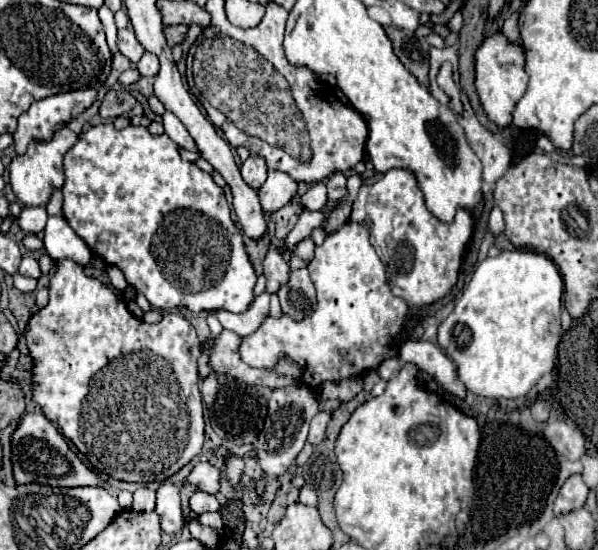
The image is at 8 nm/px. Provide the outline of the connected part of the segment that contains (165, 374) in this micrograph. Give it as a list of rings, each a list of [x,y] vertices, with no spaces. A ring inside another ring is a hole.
[[[59,260],[57,262],[57,272],[51,276],[49,284],[49,304],[39,310],[39,314],[31,316],[27,332],[27,346],[29,346],[29,356],[33,360],[33,366],[29,368],[31,380],[33,380],[33,390],[35,390],[35,402],[43,408],[45,416],[59,428],[59,432],[71,440],[79,452],[85,454],[85,458],[91,462],[91,466],[115,480],[123,482],[165,482],[169,476],[177,474],[185,464],[189,464],[203,448],[203,434],[205,434],[205,418],[203,418],[203,400],[199,392],[199,376],[197,376],[197,358],[201,354],[199,350],[199,338],[195,334],[193,324],[179,312],[167,312],[161,322],[157,324],[147,324],[139,318],[135,318],[123,300],[123,296],[113,288],[97,278],[91,278],[83,272],[83,266],[73,262],[73,260]]]

